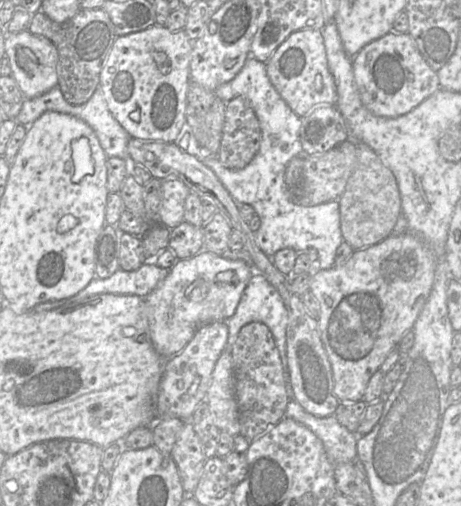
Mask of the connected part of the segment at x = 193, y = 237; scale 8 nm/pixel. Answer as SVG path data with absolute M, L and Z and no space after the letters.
M183 220L170 231L169 247L178 259L187 259L199 253L203 246L204 230Z

